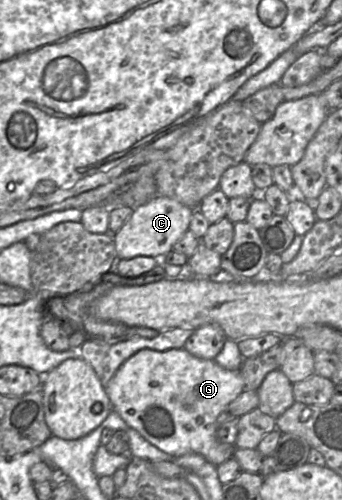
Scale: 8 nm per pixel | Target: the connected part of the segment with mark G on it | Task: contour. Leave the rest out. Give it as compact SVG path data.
M184 348L166 351L140 350L127 359L105 385L113 410L148 442L172 456L198 453L216 466L233 457L235 450L235 445L218 439L217 418L244 389L240 369L226 369L215 360L198 358Z

